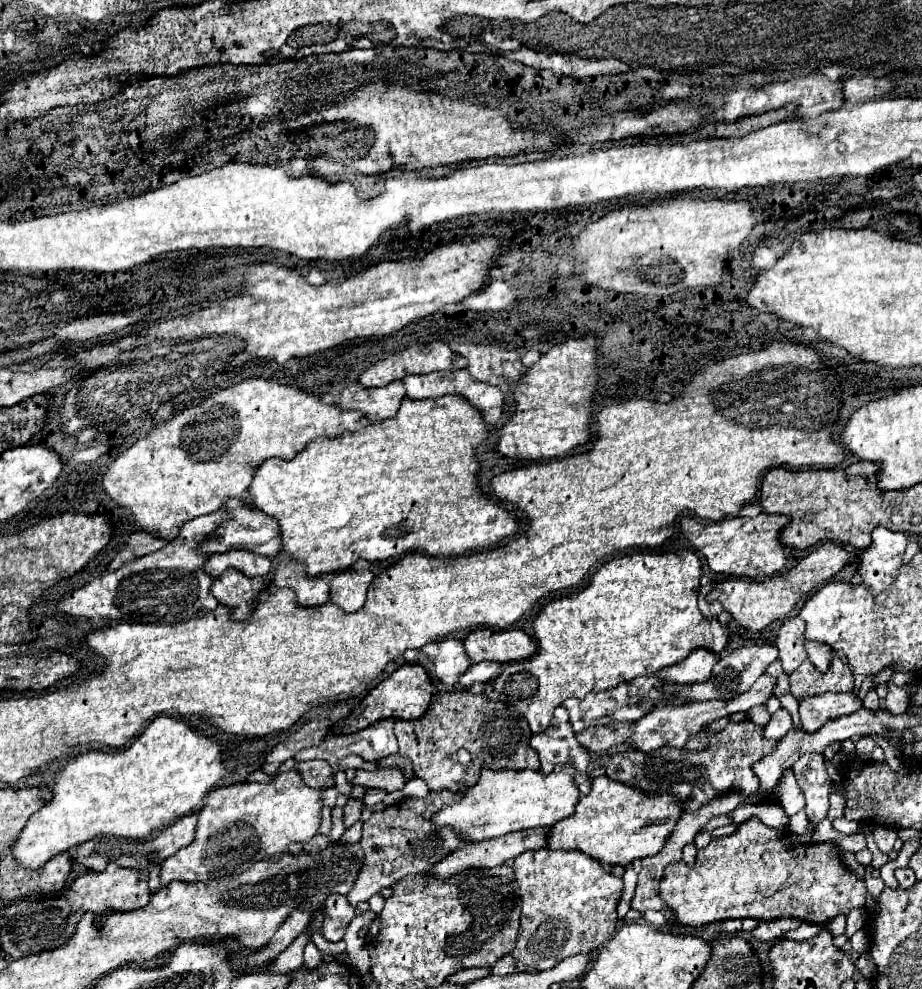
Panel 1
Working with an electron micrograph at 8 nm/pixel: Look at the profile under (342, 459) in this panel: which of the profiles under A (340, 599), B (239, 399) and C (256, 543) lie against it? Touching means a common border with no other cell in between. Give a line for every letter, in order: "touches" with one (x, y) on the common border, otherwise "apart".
A: touches (343, 569)
B: touches (300, 450)
C: touches (278, 525)

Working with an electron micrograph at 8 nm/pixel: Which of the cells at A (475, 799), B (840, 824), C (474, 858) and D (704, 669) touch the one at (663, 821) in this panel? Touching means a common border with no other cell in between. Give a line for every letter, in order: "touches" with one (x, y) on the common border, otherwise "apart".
A: touches (568, 816)
B: apart
C: touches (547, 838)
D: apart

